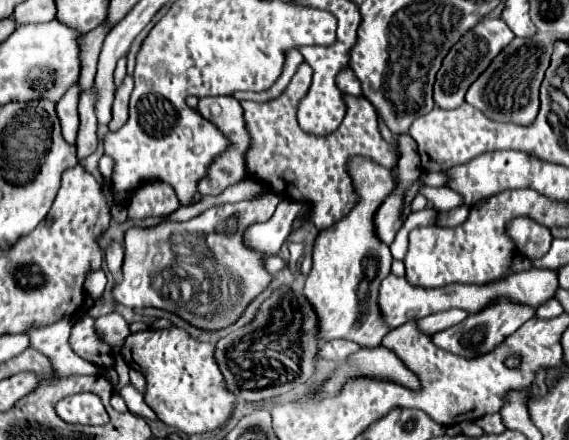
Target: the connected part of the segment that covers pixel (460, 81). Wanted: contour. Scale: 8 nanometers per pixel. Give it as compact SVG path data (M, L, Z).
M485 19L479 25L475 25L475 29L469 29L447 53L447 57L443 59L443 65L437 73L435 85L433 85L433 97L435 103L441 109L455 109L459 105L465 103L465 93L469 89L469 85L489 67L489 63L495 59L495 55L499 55L499 51L511 43L513 39L513 31L507 27L507 23L503 19Z

